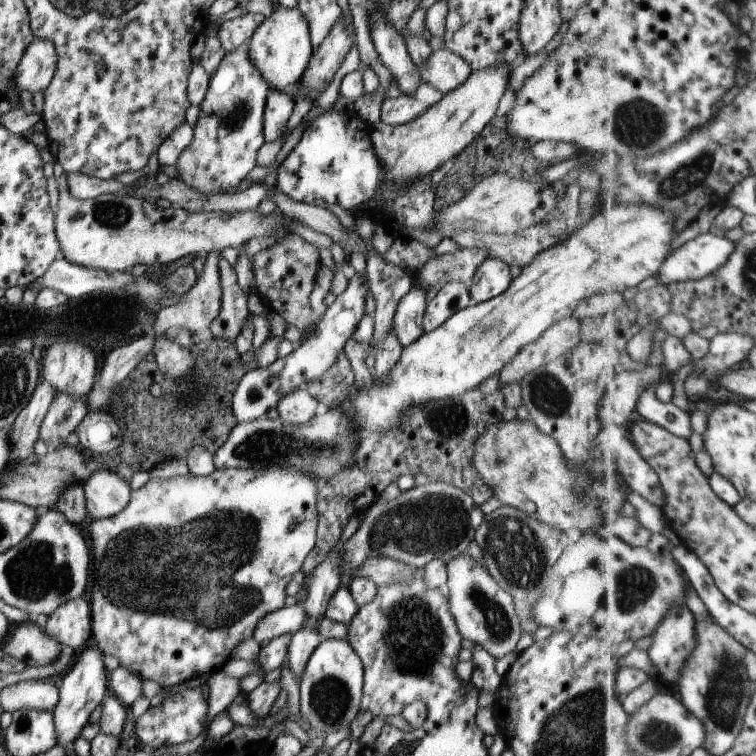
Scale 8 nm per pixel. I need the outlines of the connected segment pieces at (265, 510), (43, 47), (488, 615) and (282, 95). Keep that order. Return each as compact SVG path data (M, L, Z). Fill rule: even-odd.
M272 466L272 468L268 468L268 470L254 470L254 468L215 469L212 474L205 477L193 475L188 472L187 474L182 474L180 476L172 476L172 478L151 478L144 486L142 486L142 488L140 488L140 490L131 490L132 496L130 496L128 506L126 506L122 512L118 512L118 514L112 516L112 518L93 520L90 526L87 527L88 530L90 530L90 538L92 538L92 554L90 554L90 560L92 560L92 562L90 562L90 568L88 569L89 588L87 597L92 616L91 643L98 647L98 650L100 650L102 654L112 654L112 656L116 656L120 661L120 665L128 670L128 675L131 675L132 677L138 676L141 679L146 678L146 680L154 680L154 682L158 682L159 686L165 688L168 688L168 686L174 686L174 684L188 682L188 680L192 680L192 678L200 678L200 676L210 677L213 673L220 671L222 666L232 659L234 648L236 648L240 642L244 642L244 640L248 640L248 638L253 638L254 628L256 628L258 620L264 618L266 614L276 612L276 610L280 610L284 607L284 600L286 600L287 597L285 592L286 586L292 582L294 574L301 570L304 559L310 554L310 550L314 548L318 528L318 512L316 512L316 502L318 502L316 496L318 496L318 489L316 488L316 482L318 482L318 480L316 480L314 476L308 476L306 472L296 470L296 468L292 468L292 466L288 466L288 468L284 468L284 466Z
M35 38L26 49L26 52L22 55L20 62L18 62L18 66L16 66L16 77L14 78L13 90L17 93L26 90L31 94L43 91L50 84L54 76L57 62L58 54L56 54L54 44L52 44L50 40Z
M466 552L447 564L447 576L448 581L444 589L449 595L449 607L460 636L481 646L494 660L498 660L506 656L508 652L514 651L523 631L516 610L514 610L512 595L509 591L501 587L499 582L490 576L487 568L478 564L478 562L474 562L472 558L467 557Z
M271 90L267 96L266 108L263 114L264 140L274 142L278 140L286 128L286 122L292 114L295 100L289 91Z

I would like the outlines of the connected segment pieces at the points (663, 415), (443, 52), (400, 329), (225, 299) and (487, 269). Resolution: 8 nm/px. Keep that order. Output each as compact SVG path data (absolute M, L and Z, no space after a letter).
M658 384L650 387L639 402L638 417L650 420L684 438L692 438L692 415L675 401L662 402L658 398Z
M446 47L432 52L426 64L417 68L422 82L432 85L442 94L456 90L472 74L468 62Z
M412 287L400 300L393 318L392 332L396 334L402 350L414 344L424 331L423 314L426 311L426 293L422 288Z
M222 256L219 260L220 286L222 286L222 304L220 314L210 324L208 335L221 335L226 340L234 341L246 318L250 315L246 293L238 284L237 276L230 262Z
M496 258L484 259L468 285L472 302L481 303L500 296L511 280L512 270L506 262Z

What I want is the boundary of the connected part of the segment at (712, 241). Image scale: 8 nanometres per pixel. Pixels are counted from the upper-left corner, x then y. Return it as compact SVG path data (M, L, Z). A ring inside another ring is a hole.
M708 231L698 235L668 257L657 275L658 284L670 286L675 282L708 278L728 264L732 254L736 252L736 246L737 243L722 233Z

